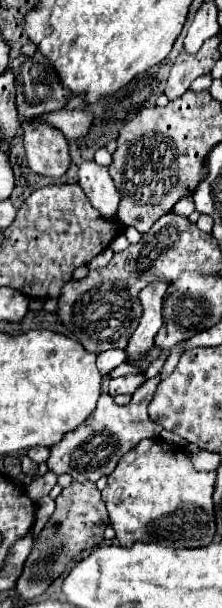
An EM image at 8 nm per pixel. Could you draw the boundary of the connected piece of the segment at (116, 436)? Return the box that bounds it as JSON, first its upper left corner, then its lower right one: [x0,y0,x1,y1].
[46,376,164,482]

